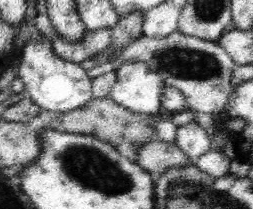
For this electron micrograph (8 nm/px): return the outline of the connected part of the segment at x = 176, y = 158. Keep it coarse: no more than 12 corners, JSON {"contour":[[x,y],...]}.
{"contour":[[153,139],[135,164],[154,176],[195,163],[175,144]]}

